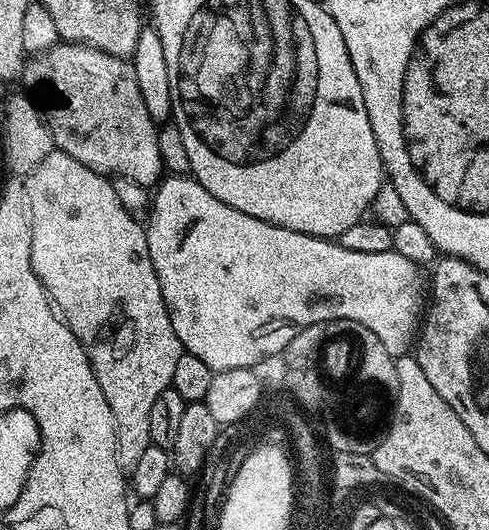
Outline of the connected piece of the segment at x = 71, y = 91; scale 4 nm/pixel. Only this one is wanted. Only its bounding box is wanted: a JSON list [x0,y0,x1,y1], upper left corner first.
[21,41,164,189]

